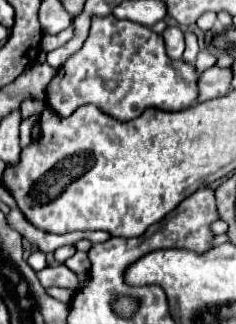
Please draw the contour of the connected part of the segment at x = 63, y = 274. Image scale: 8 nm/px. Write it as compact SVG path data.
M57 265L57 267L45 267L43 271L37 273L39 281L43 287L51 287L51 285L57 285L57 287L69 287L69 289L75 289L77 287L77 275L67 269L65 265Z

